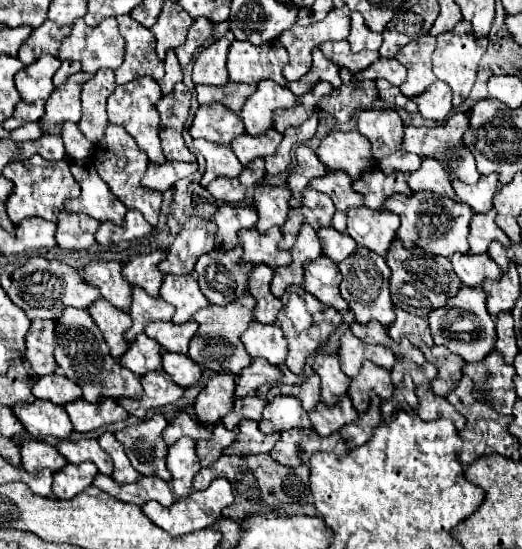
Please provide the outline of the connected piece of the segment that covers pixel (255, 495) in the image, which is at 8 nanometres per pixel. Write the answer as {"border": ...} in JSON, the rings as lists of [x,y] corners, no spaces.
{"border":[[[269,453],[263,455],[247,455],[247,457],[237,457],[237,455],[221,455],[217,463],[211,467],[203,467],[193,481],[213,481],[215,477],[225,477],[233,485],[235,493],[235,503],[223,509],[223,515],[227,519],[241,521],[247,515],[253,513],[269,513],[277,511],[283,515],[317,515],[317,509],[313,505],[311,489],[309,489],[309,467],[285,467],[277,463]]]}

